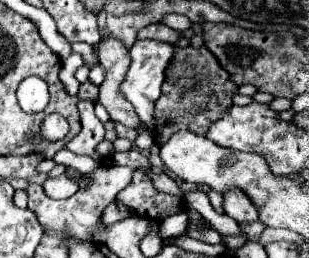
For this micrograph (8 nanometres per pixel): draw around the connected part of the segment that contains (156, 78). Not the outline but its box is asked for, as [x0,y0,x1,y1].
[122,41,176,133]

